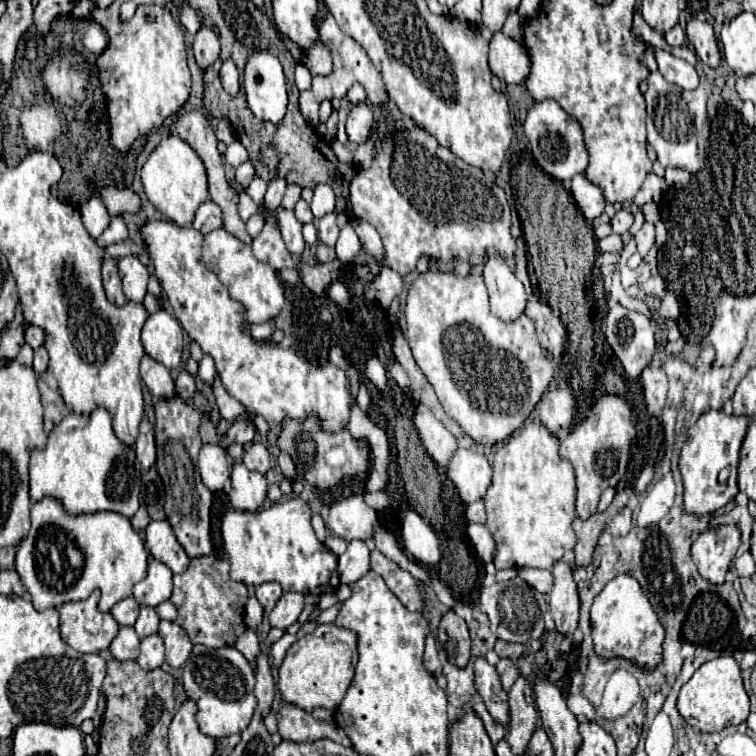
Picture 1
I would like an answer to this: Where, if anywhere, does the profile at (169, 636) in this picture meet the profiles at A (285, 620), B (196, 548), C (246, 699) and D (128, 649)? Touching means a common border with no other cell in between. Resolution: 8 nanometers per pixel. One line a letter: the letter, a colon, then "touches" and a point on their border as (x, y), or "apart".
A: apart
B: apart
C: touches (187, 657)
D: apart

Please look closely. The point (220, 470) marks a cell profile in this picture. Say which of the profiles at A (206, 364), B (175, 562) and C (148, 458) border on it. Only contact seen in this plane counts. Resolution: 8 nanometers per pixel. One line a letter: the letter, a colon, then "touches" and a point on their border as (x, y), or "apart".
A: apart
B: apart
C: apart

